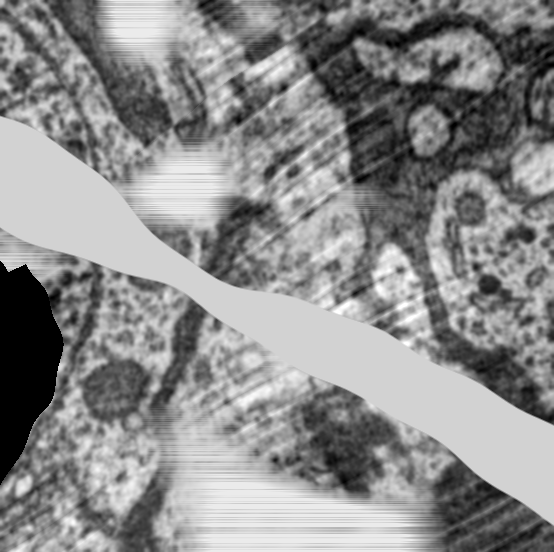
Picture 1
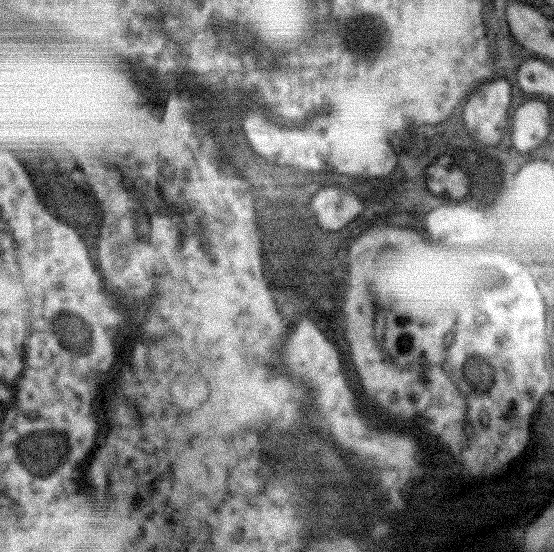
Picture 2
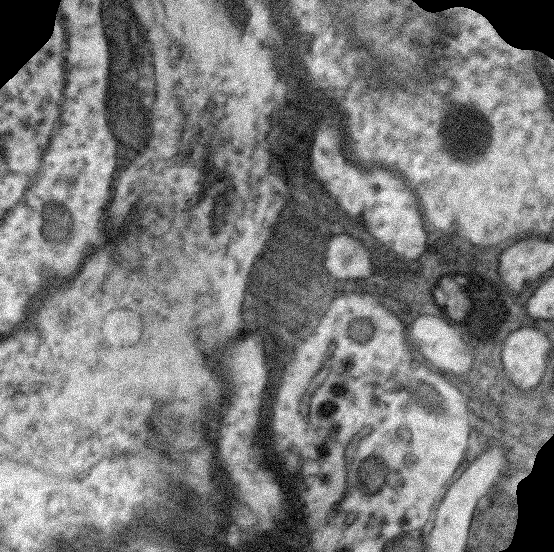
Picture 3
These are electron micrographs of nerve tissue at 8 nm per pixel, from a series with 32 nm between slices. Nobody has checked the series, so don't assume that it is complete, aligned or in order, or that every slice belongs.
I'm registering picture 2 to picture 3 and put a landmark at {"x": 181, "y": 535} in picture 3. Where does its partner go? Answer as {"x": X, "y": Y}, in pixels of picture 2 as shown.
{"x": 354, "y": 529}

